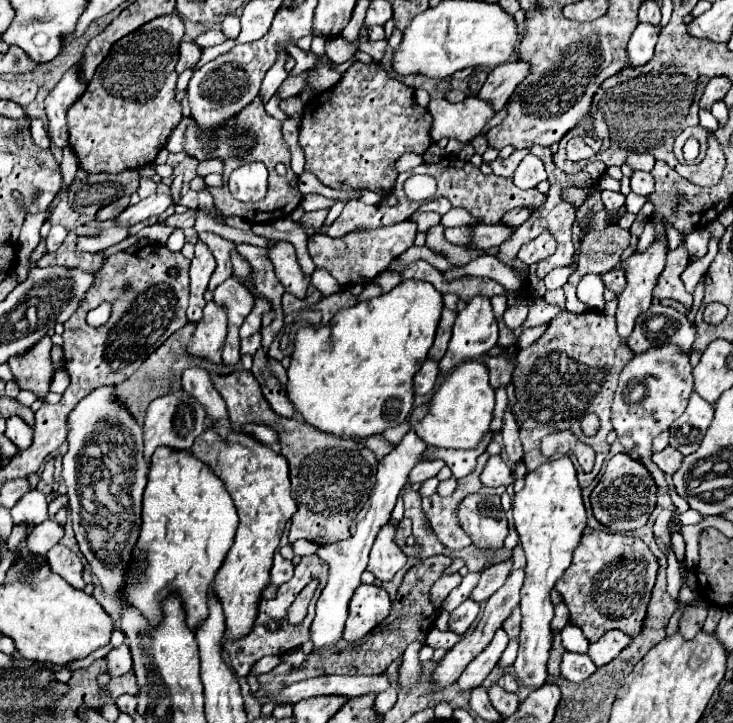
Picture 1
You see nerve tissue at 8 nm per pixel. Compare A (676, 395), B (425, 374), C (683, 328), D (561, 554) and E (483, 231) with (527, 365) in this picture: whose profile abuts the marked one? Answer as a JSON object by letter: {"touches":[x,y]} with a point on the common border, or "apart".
{"A":{"touches":[615,392]},"B":"apart","C":{"touches":[629,348]},"D":{"touches":[538,467]},"E":"apart"}

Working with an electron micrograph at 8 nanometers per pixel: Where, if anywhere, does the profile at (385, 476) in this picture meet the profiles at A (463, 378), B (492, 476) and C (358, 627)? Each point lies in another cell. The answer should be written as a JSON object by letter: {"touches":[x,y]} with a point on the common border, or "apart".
{"A":{"touches":[419,436]},"B":"apart","C":{"touches":[347,610]}}

